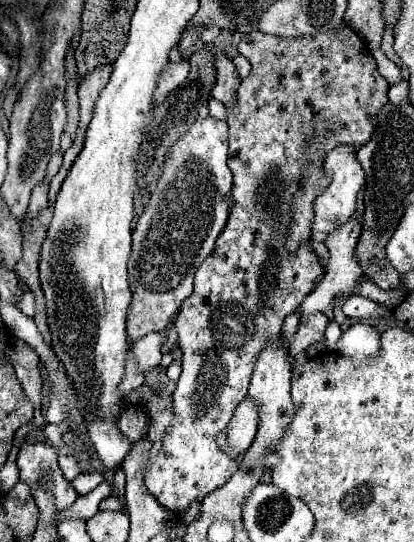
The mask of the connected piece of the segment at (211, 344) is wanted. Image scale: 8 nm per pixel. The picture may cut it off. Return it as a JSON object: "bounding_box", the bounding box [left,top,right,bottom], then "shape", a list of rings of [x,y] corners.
{"bounding_box":[145,24,389,514],"shape":[[[339,24],[337,28],[329,30],[329,32],[323,32],[323,34],[317,34],[317,36],[305,36],[305,38],[279,38],[279,36],[269,36],[265,32],[251,32],[247,34],[241,42],[239,42],[239,52],[251,62],[251,72],[247,78],[241,80],[241,86],[237,90],[237,98],[231,106],[227,106],[227,124],[229,124],[229,168],[233,172],[233,200],[235,200],[235,206],[231,210],[231,216],[229,216],[229,222],[225,226],[225,230],[221,232],[221,236],[217,238],[217,244],[215,244],[215,250],[213,254],[201,264],[201,268],[195,272],[195,290],[193,294],[185,300],[185,304],[179,308],[179,314],[177,314],[177,320],[175,320],[175,328],[177,328],[177,334],[179,334],[179,346],[183,350],[183,372],[181,372],[181,378],[177,382],[177,388],[173,392],[173,414],[177,416],[177,422],[171,426],[171,430],[165,434],[163,438],[163,446],[161,450],[157,452],[157,456],[151,458],[149,462],[149,468],[145,472],[145,488],[149,490],[149,494],[153,494],[157,498],[157,502],[167,508],[167,512],[173,512],[173,514],[181,514],[185,512],[193,500],[203,500],[209,492],[221,488],[221,484],[227,484],[229,482],[229,476],[233,476],[233,472],[237,472],[239,464],[235,460],[231,460],[227,454],[223,454],[223,450],[217,446],[215,438],[217,434],[225,432],[231,416],[233,416],[233,410],[237,408],[237,404],[247,396],[247,388],[249,388],[249,380],[251,380],[251,372],[253,372],[253,366],[255,366],[255,360],[257,360],[257,354],[261,352],[261,348],[267,344],[267,340],[279,336],[281,332],[281,324],[285,320],[287,314],[295,312],[297,310],[297,304],[301,304],[301,300],[305,300],[305,296],[315,288],[315,282],[317,278],[323,274],[323,268],[317,260],[317,256],[313,254],[313,250],[309,248],[309,242],[307,244],[301,244],[299,252],[297,254],[289,254],[285,250],[285,238],[289,236],[289,224],[291,224],[291,198],[293,194],[299,190],[299,174],[301,170],[305,168],[305,164],[309,164],[309,158],[315,154],[313,146],[309,142],[305,142],[305,138],[301,136],[303,128],[305,126],[319,126],[319,128],[325,128],[325,130],[331,130],[331,136],[329,140],[325,142],[327,148],[331,150],[333,146],[337,144],[353,144],[353,146],[361,146],[361,144],[367,144],[369,142],[369,136],[373,136],[373,128],[377,126],[377,112],[389,102],[387,94],[389,94],[389,84],[387,80],[379,74],[377,70],[377,64],[373,60],[370,51],[359,38],[357,32],[353,32],[353,28],[349,28],[347,24]]]}

